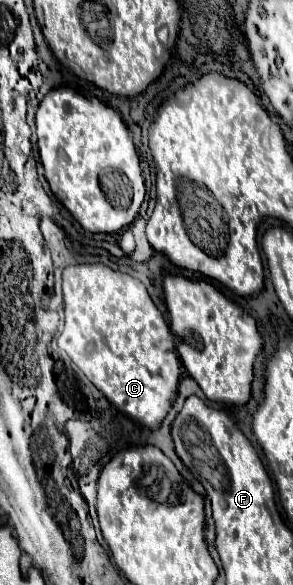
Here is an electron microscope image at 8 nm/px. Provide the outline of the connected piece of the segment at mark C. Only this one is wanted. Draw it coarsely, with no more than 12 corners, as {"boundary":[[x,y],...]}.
{"boundary":[[68,265],[56,341],[120,411],[158,429],[174,337],[146,287]]}

